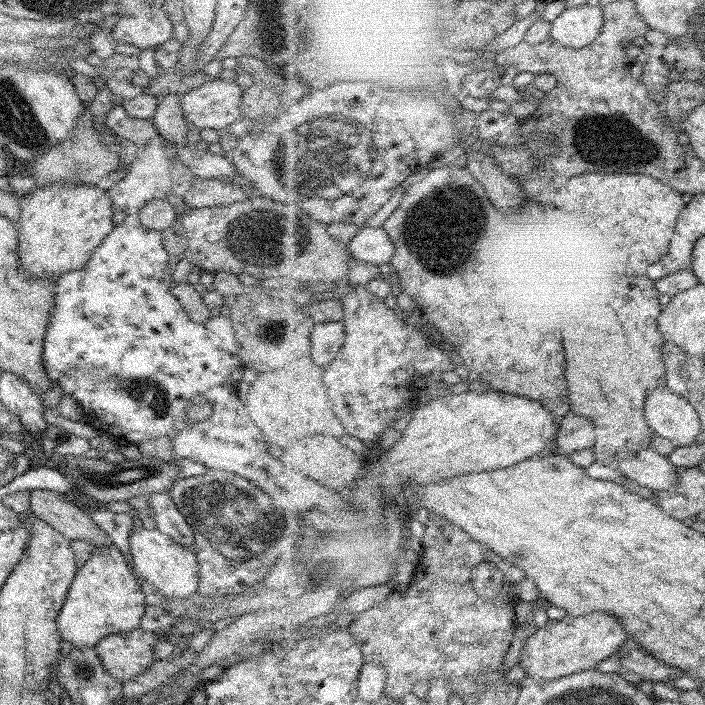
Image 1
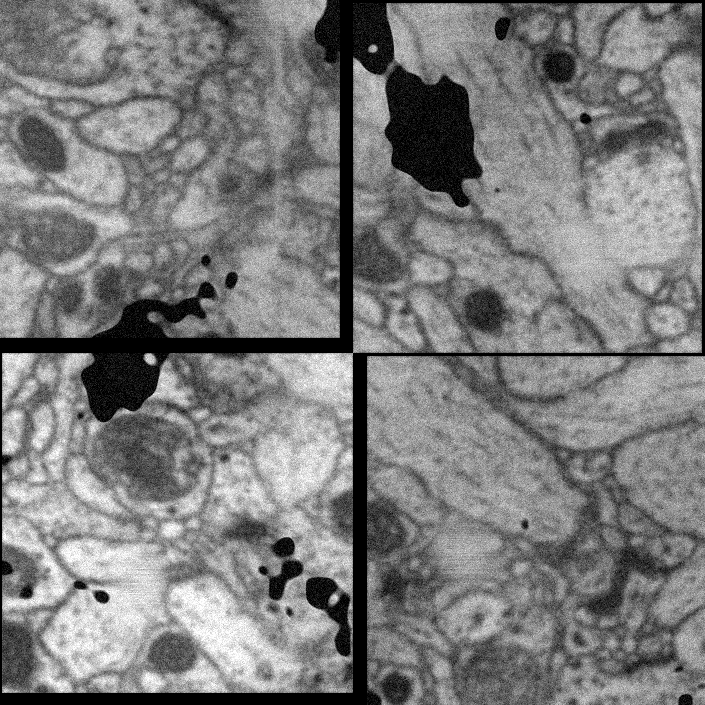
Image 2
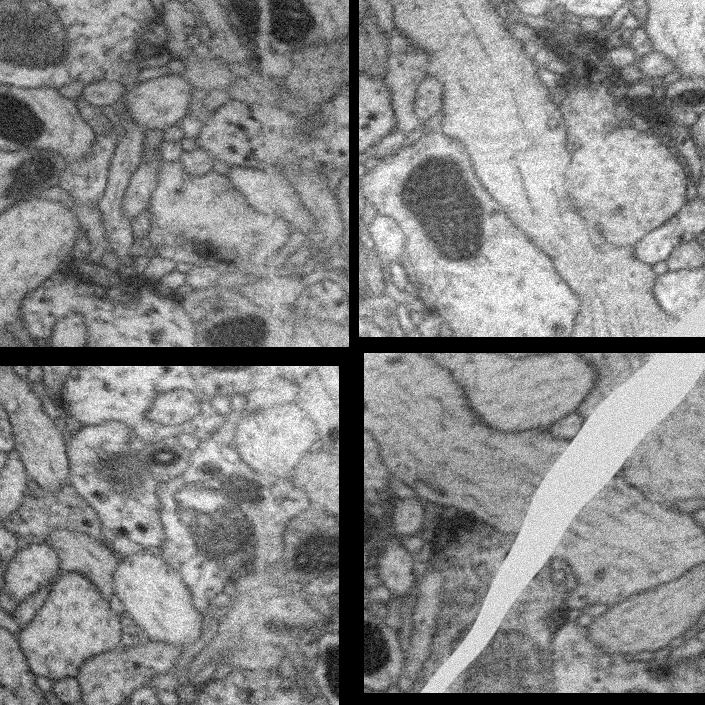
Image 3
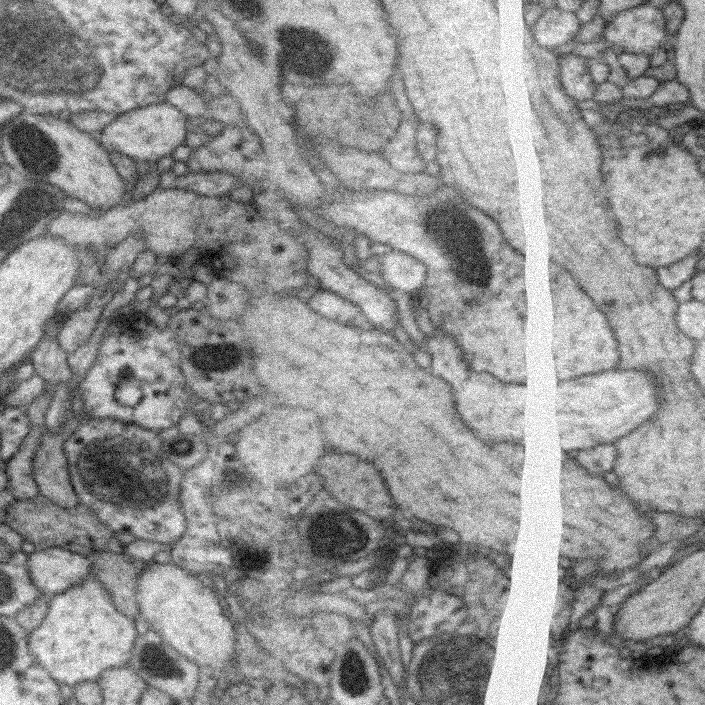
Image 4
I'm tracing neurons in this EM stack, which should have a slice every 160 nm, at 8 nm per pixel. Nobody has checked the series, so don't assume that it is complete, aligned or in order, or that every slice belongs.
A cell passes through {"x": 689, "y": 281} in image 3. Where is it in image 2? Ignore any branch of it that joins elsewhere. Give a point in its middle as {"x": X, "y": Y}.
{"x": 668, "y": 320}

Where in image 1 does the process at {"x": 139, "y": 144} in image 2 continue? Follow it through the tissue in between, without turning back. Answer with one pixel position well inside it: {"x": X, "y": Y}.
{"x": 215, "y": 105}

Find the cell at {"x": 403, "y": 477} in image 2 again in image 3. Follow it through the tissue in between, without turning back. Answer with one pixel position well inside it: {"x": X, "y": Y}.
{"x": 330, "y": 480}

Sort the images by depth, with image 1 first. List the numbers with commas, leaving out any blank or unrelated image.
1, 3, 4, 2

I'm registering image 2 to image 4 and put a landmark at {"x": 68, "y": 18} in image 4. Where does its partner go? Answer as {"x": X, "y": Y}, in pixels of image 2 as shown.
{"x": 70, "y": 3}

